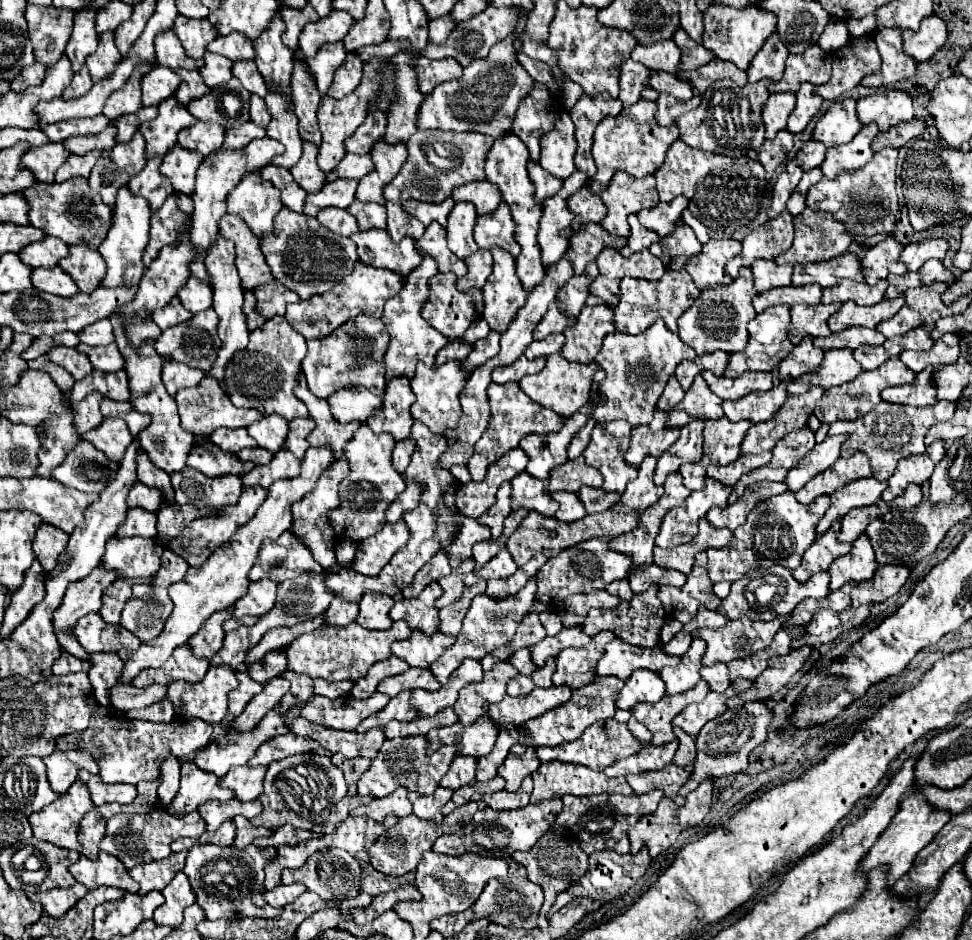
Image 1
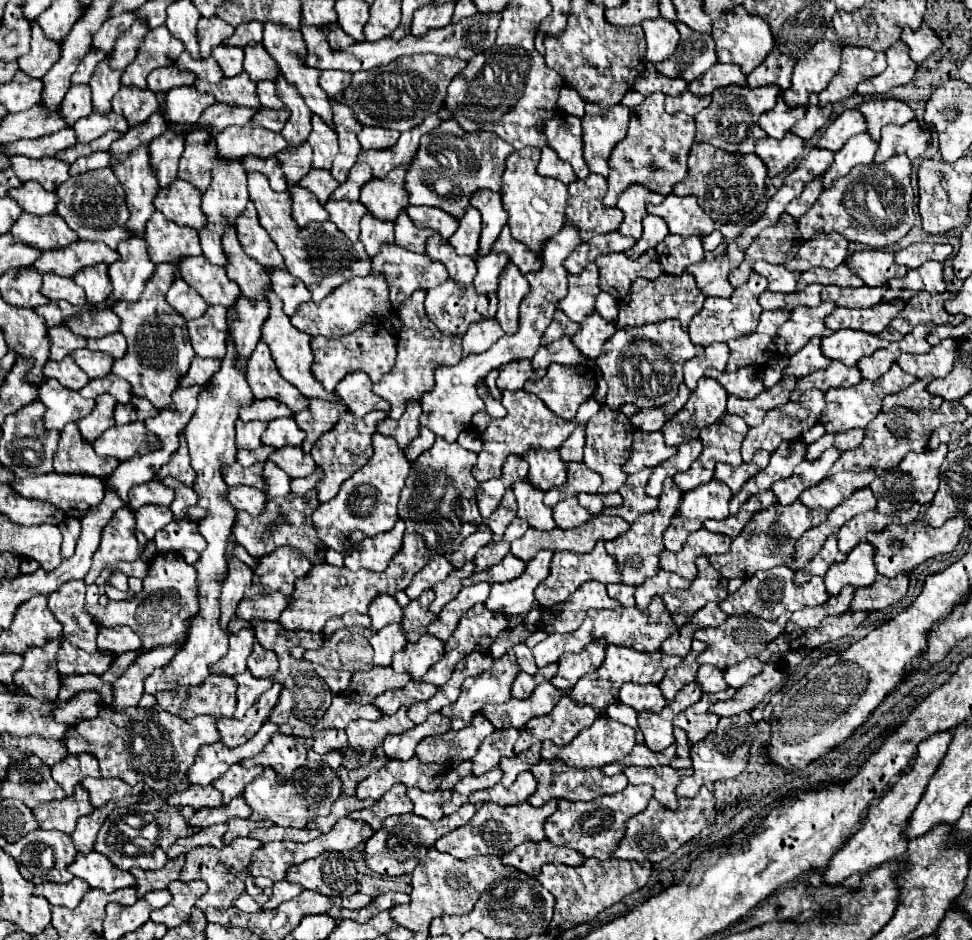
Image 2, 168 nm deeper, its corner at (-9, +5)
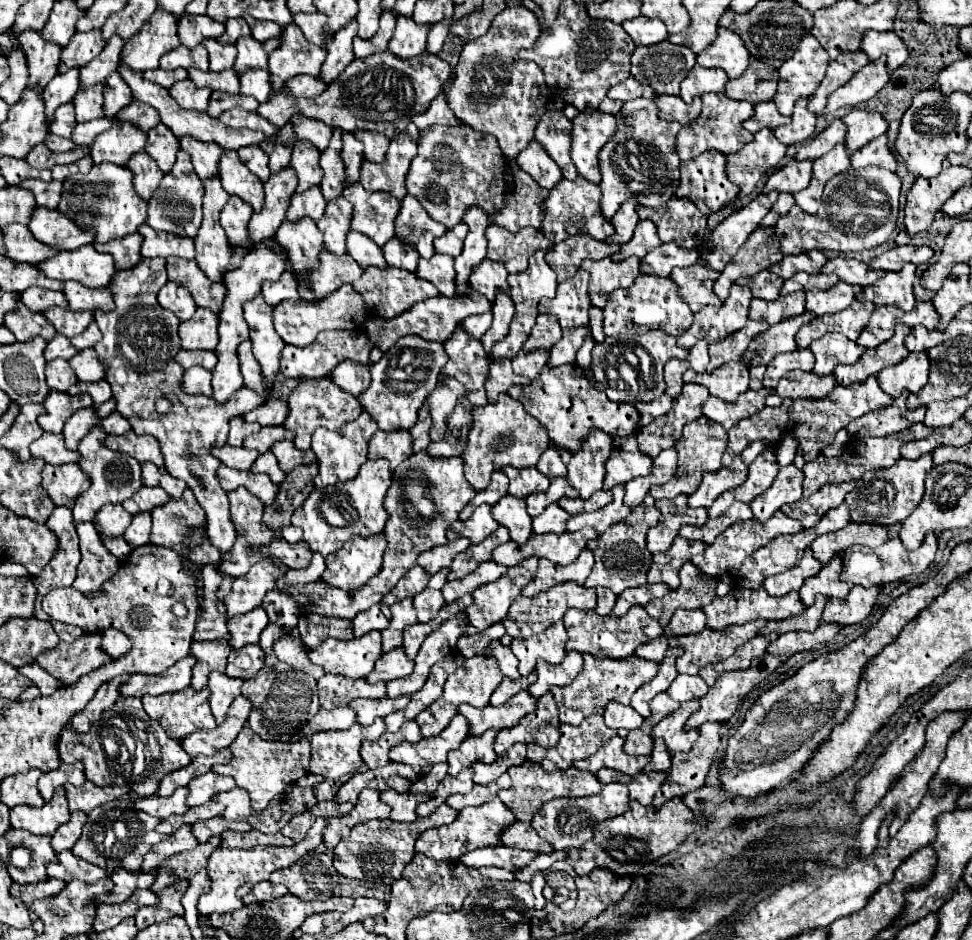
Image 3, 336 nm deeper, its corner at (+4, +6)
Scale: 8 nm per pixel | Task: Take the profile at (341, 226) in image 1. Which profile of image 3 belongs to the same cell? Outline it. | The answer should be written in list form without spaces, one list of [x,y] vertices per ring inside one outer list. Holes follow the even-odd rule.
[[[338,198],[336,202],[330,202],[326,206],[326,212],[318,222],[318,228],[324,234],[324,248],[336,256],[346,254],[346,234],[350,230],[350,218],[350,202],[346,198]]]

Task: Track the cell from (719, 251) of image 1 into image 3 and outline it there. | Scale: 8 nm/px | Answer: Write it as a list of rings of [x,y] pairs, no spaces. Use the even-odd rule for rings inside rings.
[[[700,262],[688,268],[674,268],[670,278],[676,282],[682,300],[690,306],[692,312],[698,312],[702,306],[720,306],[722,302],[712,292],[712,284],[720,274],[714,270],[706,270]]]

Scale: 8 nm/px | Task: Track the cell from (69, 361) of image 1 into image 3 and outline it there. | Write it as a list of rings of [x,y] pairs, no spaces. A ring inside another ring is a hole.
[[[86,348],[78,352],[74,358],[70,358],[70,366],[74,368],[80,382],[96,382],[102,380],[106,374],[94,348]]]

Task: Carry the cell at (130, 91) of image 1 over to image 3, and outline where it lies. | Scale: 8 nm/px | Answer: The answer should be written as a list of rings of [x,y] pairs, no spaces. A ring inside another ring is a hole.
[[[156,10],[134,34],[122,52],[122,62],[128,64],[136,72],[144,72],[150,68],[156,68],[160,64],[160,58],[174,50],[180,40],[176,34],[178,18],[174,14],[166,14],[164,10]]]

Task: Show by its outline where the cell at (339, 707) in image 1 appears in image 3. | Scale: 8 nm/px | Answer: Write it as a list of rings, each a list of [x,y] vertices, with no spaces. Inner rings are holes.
[[[348,706],[334,708],[334,710],[320,708],[316,718],[314,718],[314,722],[316,722],[318,732],[322,732],[322,730],[346,730],[348,726],[352,726],[356,722],[356,714]]]

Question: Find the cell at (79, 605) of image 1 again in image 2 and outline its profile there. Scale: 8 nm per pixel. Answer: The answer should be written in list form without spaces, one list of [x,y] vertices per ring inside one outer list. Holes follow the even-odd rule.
[[[121,507],[111,517],[107,527],[103,529],[101,545],[93,555],[93,567],[83,579],[87,587],[95,583],[95,579],[105,567],[117,565],[121,561],[139,559],[139,545],[137,545],[133,527],[135,527],[135,517],[133,517],[133,511],[127,507]]]

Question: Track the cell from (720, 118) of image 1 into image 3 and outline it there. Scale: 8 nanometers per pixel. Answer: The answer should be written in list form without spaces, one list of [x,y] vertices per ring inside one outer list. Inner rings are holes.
[[[704,94],[702,96],[702,114],[700,114],[700,118],[692,126],[682,128],[676,136],[678,156],[682,160],[692,160],[692,158],[696,158],[698,154],[702,154],[706,150],[718,150],[722,154],[738,152],[752,138],[752,134],[748,130],[744,130],[744,126],[742,126],[742,122],[746,118],[750,118],[750,114],[754,114],[754,104],[750,104],[750,102],[730,100],[724,94]]]

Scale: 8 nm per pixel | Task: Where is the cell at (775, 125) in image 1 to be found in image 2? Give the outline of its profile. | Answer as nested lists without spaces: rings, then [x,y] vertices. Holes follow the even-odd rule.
[[[783,97],[777,99],[777,105],[769,111],[765,111],[759,117],[759,125],[767,131],[773,139],[783,139],[783,135],[801,119],[805,113],[805,107],[787,107]]]

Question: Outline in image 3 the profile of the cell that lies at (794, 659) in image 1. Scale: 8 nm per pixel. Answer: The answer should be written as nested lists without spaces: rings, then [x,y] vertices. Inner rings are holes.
[[[766,653],[762,657],[755,658],[751,661],[751,665],[748,670],[738,670],[738,672],[726,672],[726,674],[720,674],[716,684],[708,690],[708,694],[700,700],[700,710],[694,712],[688,720],[686,720],[686,730],[692,730],[692,728],[698,728],[702,726],[704,722],[728,722],[734,712],[738,710],[738,704],[746,698],[746,694],[756,688],[764,678],[766,673],[770,675],[782,664],[779,656]],[[762,663],[764,668],[762,668]]]

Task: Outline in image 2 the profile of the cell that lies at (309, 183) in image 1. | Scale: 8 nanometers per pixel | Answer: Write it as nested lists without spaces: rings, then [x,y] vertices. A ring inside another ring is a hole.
[[[311,169],[301,181],[301,187],[307,187],[309,191],[313,191],[319,199],[319,203],[325,203],[331,193],[339,187],[339,183],[333,179],[333,175],[329,171],[319,171],[319,169]]]

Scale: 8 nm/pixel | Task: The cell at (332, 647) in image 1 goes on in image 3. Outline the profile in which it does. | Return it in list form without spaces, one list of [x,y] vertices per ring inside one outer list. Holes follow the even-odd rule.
[[[370,632],[362,638],[354,638],[348,642],[330,638],[308,656],[314,664],[322,666],[326,674],[364,678],[372,672],[374,662],[380,658],[380,654],[380,632]],[[352,672],[358,672],[358,676],[354,676]]]

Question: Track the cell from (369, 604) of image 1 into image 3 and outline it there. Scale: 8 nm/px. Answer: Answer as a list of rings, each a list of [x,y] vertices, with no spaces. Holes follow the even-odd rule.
[[[372,606],[370,610],[364,610],[360,612],[354,620],[352,620],[352,626],[354,626],[354,636],[364,636],[372,630],[384,630],[388,626],[388,620],[384,618],[384,614],[380,612],[380,606]]]

